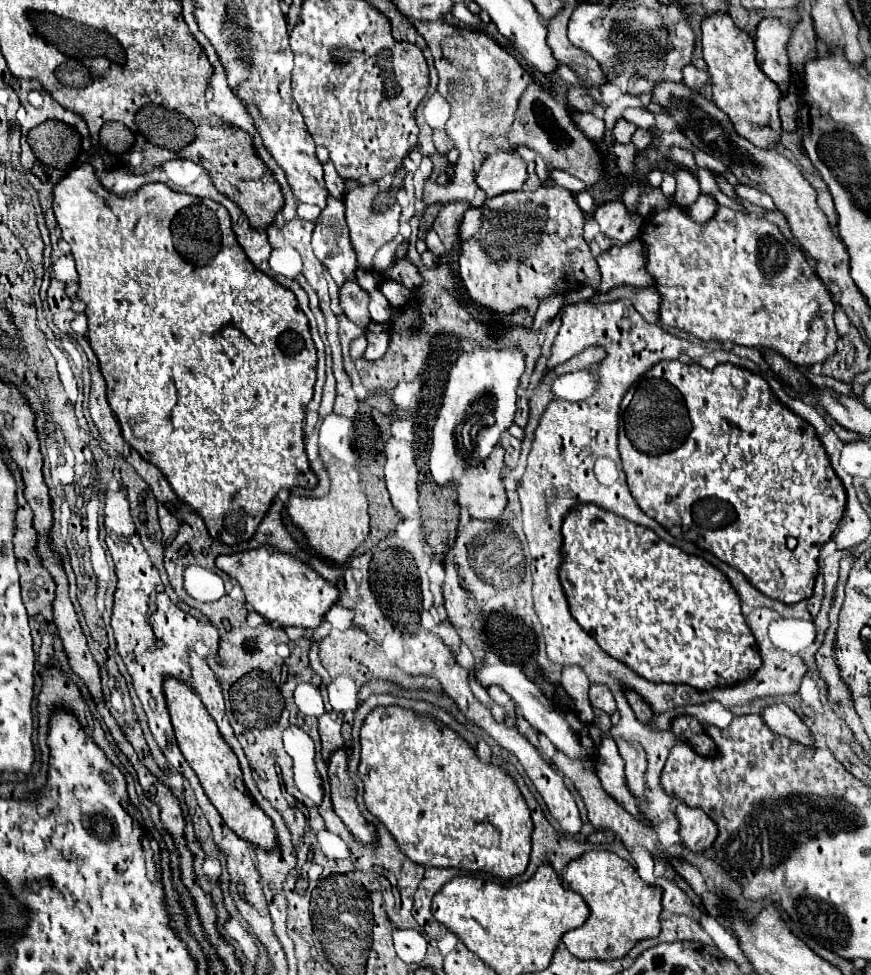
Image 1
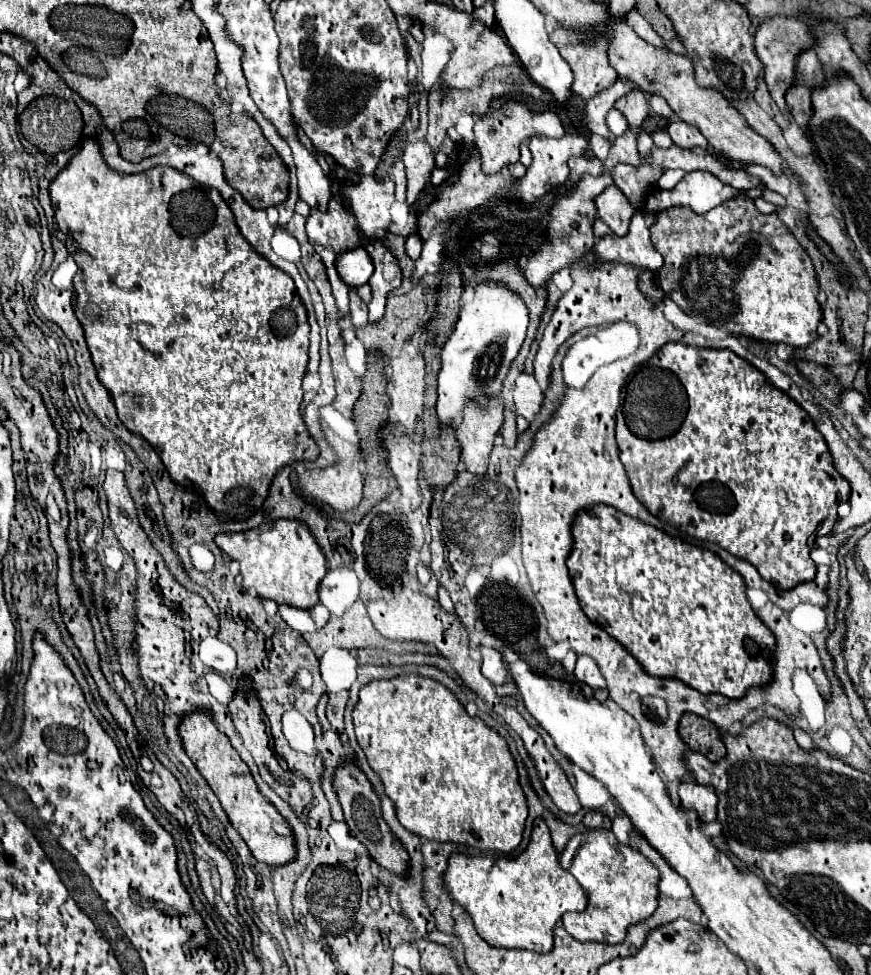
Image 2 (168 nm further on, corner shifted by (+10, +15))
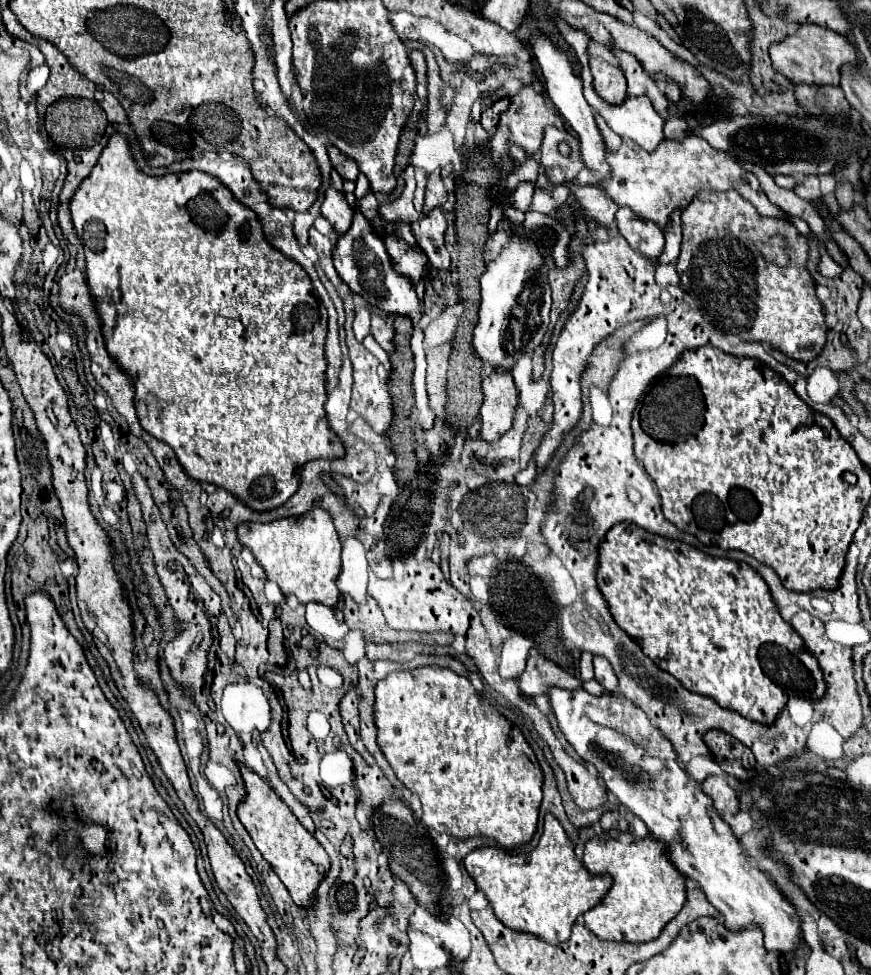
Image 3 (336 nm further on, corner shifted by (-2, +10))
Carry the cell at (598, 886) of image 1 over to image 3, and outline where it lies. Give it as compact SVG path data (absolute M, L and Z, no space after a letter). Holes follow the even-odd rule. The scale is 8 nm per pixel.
M608 830L602 832L600 836L592 836L586 842L584 848L584 866L592 874L604 874L608 872L614 878L612 888L604 896L604 900L588 910L584 914L584 924L588 930L592 930L600 940L614 940L614 942L648 942L654 940L666 922L670 922L678 910L684 906L686 900L686 878L672 866L672 862L666 856L666 846L656 840L652 834L646 838L638 838L632 832L622 832L622 830Z

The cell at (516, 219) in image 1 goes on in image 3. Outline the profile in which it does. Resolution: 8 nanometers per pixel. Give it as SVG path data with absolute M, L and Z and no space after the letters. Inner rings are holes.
M554 126L544 128L544 140L540 148L542 156L542 166L546 168L546 176L550 178L552 184L562 184L574 180L574 176L580 174L584 168L580 154L578 154L578 140L566 130L558 130ZM566 142L570 146L570 154L562 156L558 146Z

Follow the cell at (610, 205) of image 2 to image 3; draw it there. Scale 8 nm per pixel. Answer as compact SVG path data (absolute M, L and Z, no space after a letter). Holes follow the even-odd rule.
M620 208L616 212L616 220L618 220L620 234L628 240L628 244L636 252L640 252L642 256L646 256L650 260L660 258L660 254L664 250L664 234L662 234L660 226L638 218L628 208Z

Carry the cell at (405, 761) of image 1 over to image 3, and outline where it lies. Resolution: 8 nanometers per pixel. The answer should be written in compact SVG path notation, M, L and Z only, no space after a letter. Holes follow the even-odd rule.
M420 666L414 670L400 670L400 672L392 672L388 674L384 680L378 682L376 686L376 704L374 704L374 716L376 716L376 726L378 726L378 746L382 748L386 760L390 762L392 770L396 772L398 780L410 788L414 794L418 794L420 802L422 802L422 822L440 832L440 834L448 834L454 838L472 838L472 836L488 836L494 838L498 844L506 846L506 848L514 848L520 844L530 842L530 838L536 832L536 824L538 824L538 808L542 802L542 784L544 784L544 774L542 768L534 756L534 750L530 748L530 744L526 742L522 730L518 726L512 726L512 722L500 714L486 698L482 698L482 694L476 692L476 688L470 684L468 678L452 672L450 668L440 668L440 666Z

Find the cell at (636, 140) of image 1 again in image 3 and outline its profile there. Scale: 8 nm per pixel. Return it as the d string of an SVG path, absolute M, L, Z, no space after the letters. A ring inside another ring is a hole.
M588 70L582 72L582 80L584 88L588 90L590 106L598 110L598 114L608 122L608 126L616 134L634 140L648 152L652 152L664 140L664 120L654 110L648 96L628 96L628 104L610 106L600 96L596 96L592 88L592 74Z

